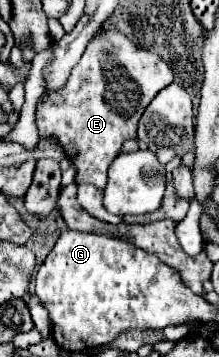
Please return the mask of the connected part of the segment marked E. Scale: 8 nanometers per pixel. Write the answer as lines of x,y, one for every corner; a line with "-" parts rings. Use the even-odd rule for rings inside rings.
101,28
87,50
83,52
81,60
71,70
63,90
55,90
51,98
41,98
37,102
37,128
41,138
55,136
65,150
65,156
75,164
77,184
93,184
99,190
107,184
107,168
111,166
113,158
119,154
125,140
137,136
137,122
147,108
147,104
155,98
155,94
173,82
173,72
157,54
135,46
123,32
119,30
105,30

